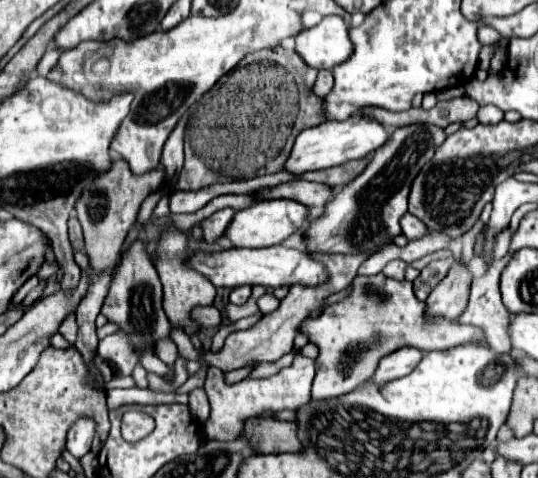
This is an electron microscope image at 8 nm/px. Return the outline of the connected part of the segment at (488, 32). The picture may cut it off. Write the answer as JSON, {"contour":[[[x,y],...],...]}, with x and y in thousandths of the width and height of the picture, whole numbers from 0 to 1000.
{"contour":[[[896,52],[888,61],[888,82],[900,90],[900,94],[918,94],[926,86],[937,86],[941,77],[933,69],[926,69],[918,56],[907,56],[907,52]]]}

